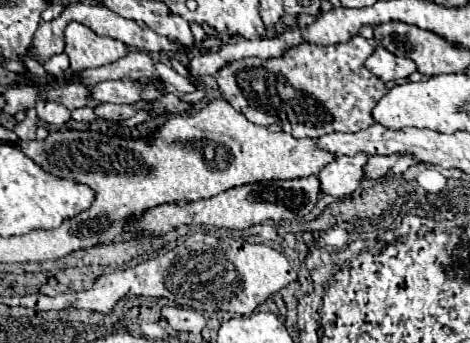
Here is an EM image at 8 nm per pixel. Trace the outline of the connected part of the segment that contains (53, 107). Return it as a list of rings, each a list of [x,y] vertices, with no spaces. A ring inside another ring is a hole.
[[[38,102],[36,112],[40,120],[54,124],[54,126],[62,126],[70,120],[70,110],[58,102]]]

